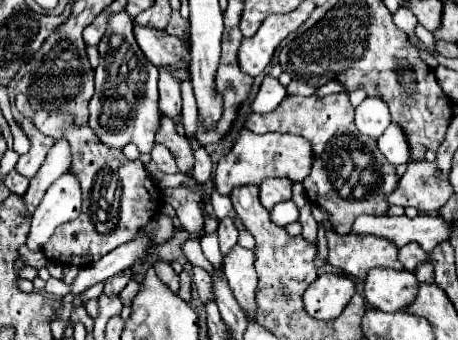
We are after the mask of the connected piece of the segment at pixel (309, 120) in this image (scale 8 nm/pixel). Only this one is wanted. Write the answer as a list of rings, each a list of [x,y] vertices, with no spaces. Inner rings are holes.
[[[345,92],[325,97],[287,96],[273,112],[251,114],[247,128],[255,134],[299,134],[313,142],[315,162],[303,186],[309,202],[319,204],[329,214],[337,234],[351,232],[355,218],[361,214],[387,214],[387,196],[397,188],[399,182],[395,166],[385,162],[385,156],[377,150],[377,140],[365,138],[357,130],[353,122],[353,106]],[[313,133],[321,133],[321,140],[315,140]]]

